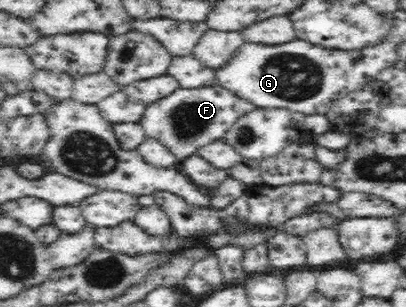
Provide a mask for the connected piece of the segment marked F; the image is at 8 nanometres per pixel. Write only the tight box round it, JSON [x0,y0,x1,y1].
[140,85,256,162]

